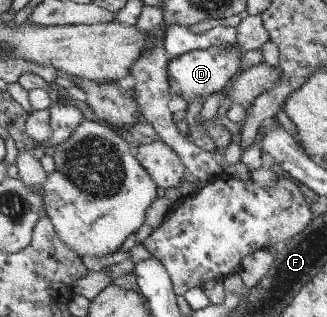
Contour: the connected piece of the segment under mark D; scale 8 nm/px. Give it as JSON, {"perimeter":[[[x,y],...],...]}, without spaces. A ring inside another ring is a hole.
{"perimeter":[[[235,44],[227,49],[225,47],[209,47],[209,49],[193,50],[170,59],[166,71],[169,91],[172,95],[181,97],[187,104],[197,97],[204,100],[206,97],[213,96],[225,87],[235,73],[238,73],[241,57],[239,47]]]}

